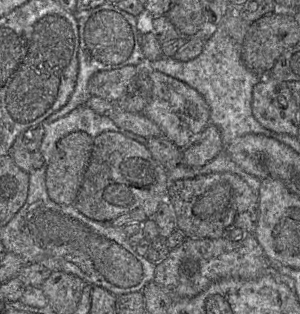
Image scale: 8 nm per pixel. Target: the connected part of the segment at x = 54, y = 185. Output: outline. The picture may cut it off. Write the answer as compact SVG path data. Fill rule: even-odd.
M83 131L69 133L57 141L45 173L46 191L53 202L74 204L93 143L94 138Z

